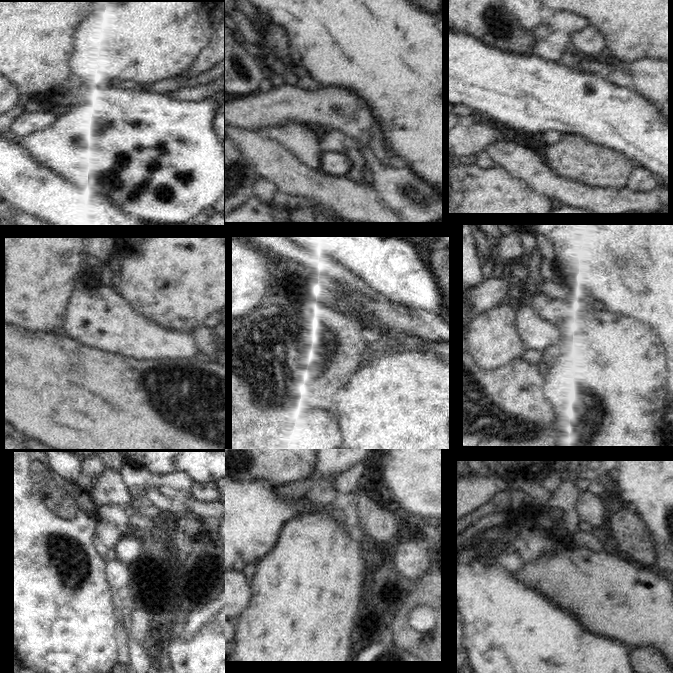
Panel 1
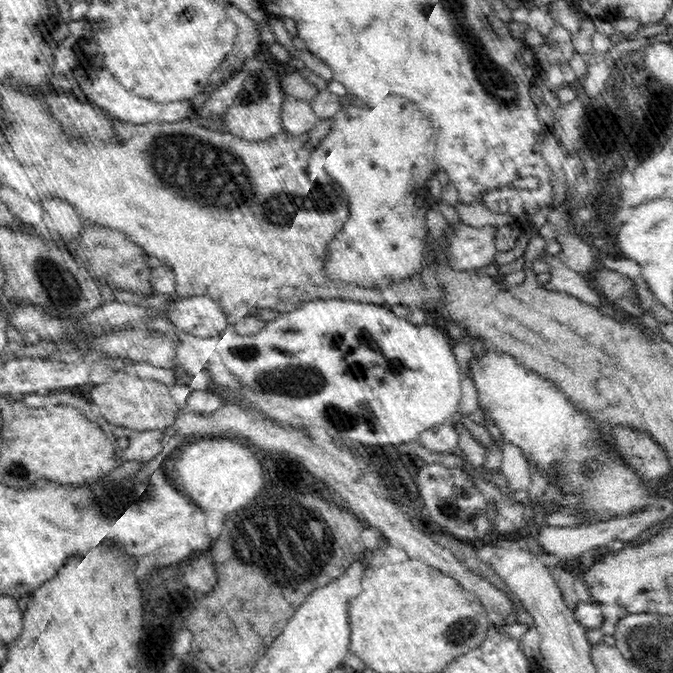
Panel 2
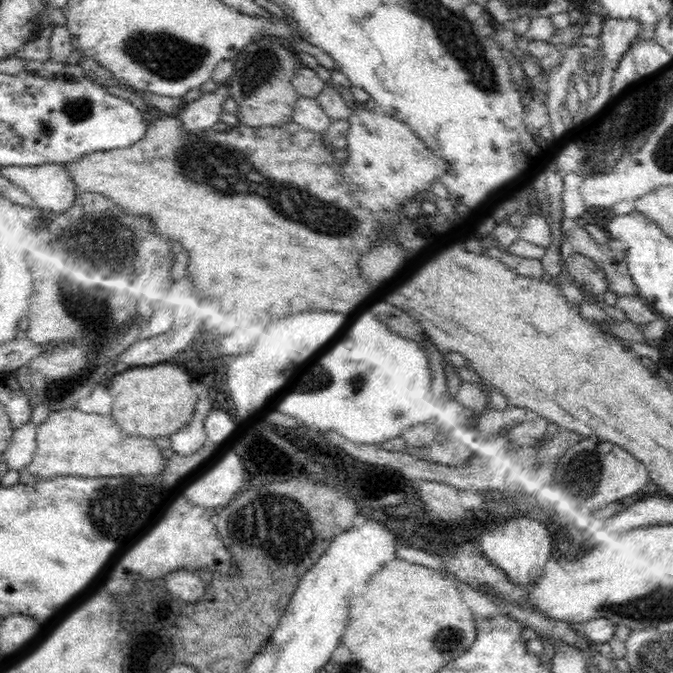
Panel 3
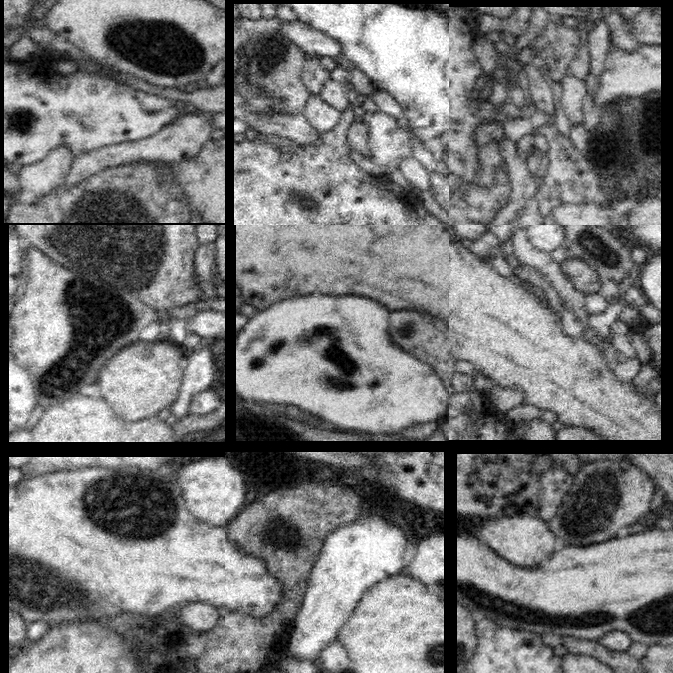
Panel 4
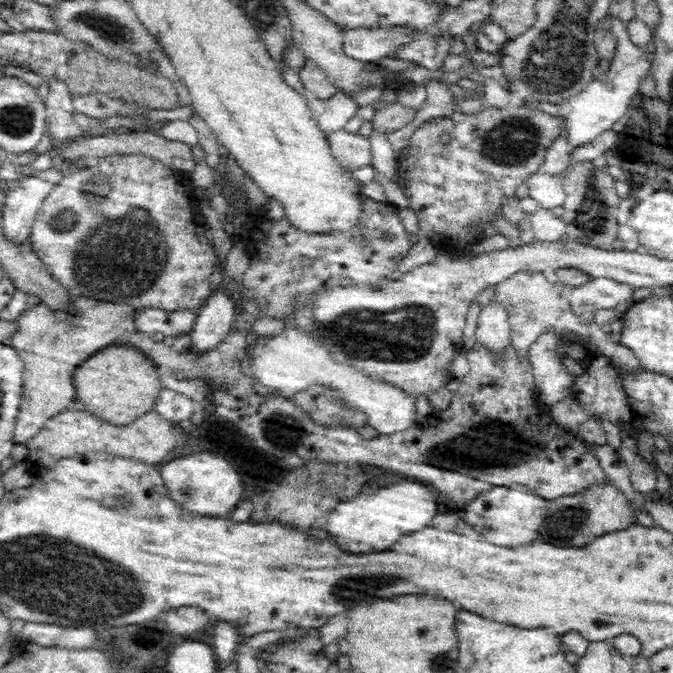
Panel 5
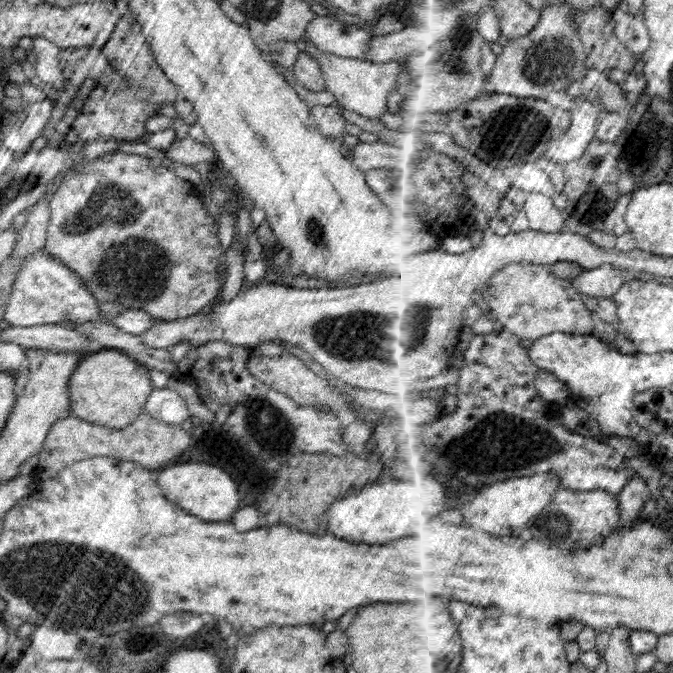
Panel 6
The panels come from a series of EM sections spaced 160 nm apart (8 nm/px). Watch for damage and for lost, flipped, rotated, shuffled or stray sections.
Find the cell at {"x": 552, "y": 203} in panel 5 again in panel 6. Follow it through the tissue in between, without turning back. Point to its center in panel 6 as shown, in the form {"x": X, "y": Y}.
{"x": 531, "y": 178}

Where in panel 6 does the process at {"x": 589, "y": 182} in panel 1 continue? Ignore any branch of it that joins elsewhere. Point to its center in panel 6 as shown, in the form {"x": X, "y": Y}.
{"x": 109, "y": 388}

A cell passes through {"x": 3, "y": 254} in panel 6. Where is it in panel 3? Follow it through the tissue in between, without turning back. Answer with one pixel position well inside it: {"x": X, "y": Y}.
{"x": 198, "y": 116}

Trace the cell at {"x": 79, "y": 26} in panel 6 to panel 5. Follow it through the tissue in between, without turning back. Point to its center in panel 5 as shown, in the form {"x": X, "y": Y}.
{"x": 34, "y": 16}

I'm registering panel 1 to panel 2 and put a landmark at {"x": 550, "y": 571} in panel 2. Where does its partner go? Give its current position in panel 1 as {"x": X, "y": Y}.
{"x": 313, "y": 122}

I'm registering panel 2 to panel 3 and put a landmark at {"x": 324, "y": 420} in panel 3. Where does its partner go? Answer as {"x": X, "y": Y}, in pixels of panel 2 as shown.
{"x": 337, "y": 423}

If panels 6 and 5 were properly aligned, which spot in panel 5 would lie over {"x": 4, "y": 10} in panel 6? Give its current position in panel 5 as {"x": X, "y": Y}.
{"x": 4, "y": 5}

